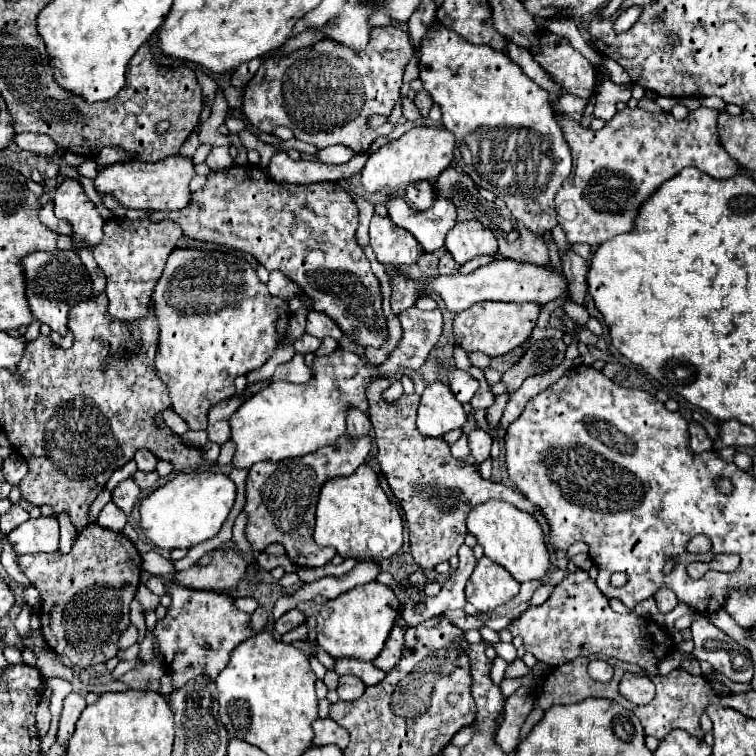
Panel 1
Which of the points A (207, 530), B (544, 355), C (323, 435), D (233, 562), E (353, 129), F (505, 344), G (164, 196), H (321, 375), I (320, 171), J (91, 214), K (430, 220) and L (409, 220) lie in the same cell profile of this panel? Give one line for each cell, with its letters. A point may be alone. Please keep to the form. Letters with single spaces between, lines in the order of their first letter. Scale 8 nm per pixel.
A
B
C H
D
E
F
G
I
J
K L

